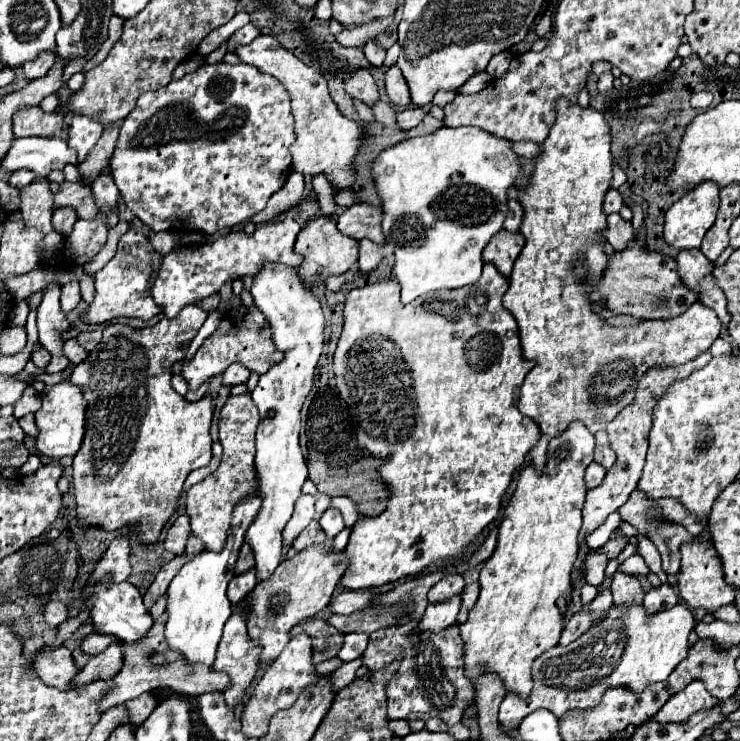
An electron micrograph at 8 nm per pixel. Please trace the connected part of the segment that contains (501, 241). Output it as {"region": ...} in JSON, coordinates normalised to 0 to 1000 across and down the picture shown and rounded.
{"region":[[[676,310],[676,316],[670,316],[665,321],[665,327],[659,327],[659,332],[654,335],[654,354],[665,354],[681,372],[689,372],[695,351],[700,348],[700,343],[708,335],[708,318],[703,313],[686,313],[686,310]]]}

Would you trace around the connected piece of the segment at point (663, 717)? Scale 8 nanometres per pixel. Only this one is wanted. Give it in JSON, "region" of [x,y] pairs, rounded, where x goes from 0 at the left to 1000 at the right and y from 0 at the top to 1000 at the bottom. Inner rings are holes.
{"region":[[[941,918],[932,920],[919,937],[911,937],[903,950],[892,955],[892,961],[884,966],[884,972],[900,977],[900,974],[924,974],[932,964],[949,958],[949,955],[962,955],[970,950],[970,942],[962,939],[951,920]]]}

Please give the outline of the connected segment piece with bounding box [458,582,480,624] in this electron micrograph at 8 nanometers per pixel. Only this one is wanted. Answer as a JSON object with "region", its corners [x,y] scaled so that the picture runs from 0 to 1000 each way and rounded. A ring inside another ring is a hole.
{"region":[[[643,785],[627,791],[627,799],[624,799],[624,821],[622,821],[622,829],[619,829],[619,842],[624,842],[632,834],[632,826],[641,821],[641,815],[646,810],[646,796],[649,796],[649,791]]]}

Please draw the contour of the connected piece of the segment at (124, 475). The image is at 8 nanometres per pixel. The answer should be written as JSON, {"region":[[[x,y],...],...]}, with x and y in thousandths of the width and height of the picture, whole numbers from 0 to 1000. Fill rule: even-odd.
{"region":[[[259,410],[259,413],[251,413],[238,429],[219,429],[214,437],[208,440],[200,440],[200,443],[176,443],[176,440],[168,440],[168,437],[146,437],[141,443],[141,453],[138,453],[138,462],[122,475],[122,480],[116,483],[116,489],[105,491],[97,502],[97,513],[103,521],[111,524],[114,529],[114,537],[119,543],[119,559],[116,559],[116,588],[114,588],[114,596],[105,607],[105,613],[100,615],[100,626],[97,626],[97,634],[100,634],[100,642],[97,642],[97,653],[100,653],[100,667],[103,667],[103,677],[105,677],[105,686],[103,686],[103,699],[105,699],[105,710],[108,713],[119,713],[119,710],[135,710],[138,715],[162,715],[168,710],[181,710],[184,713],[184,721],[186,721],[186,729],[197,737],[205,737],[214,731],[214,723],[219,718],[219,713],[224,710],[224,704],[235,696],[235,691],[241,688],[241,677],[243,677],[243,667],[246,667],[246,656],[249,656],[249,648],[254,645],[254,640],[270,629],[281,629],[284,621],[286,621],[286,591],[284,591],[284,567],[286,567],[286,543],[284,537],[273,537],[268,543],[251,543],[232,521],[230,521],[230,510],[232,510],[232,491],[235,489],[243,489],[249,480],[251,480],[251,472],[259,462],[259,456],[268,451],[270,440],[276,437],[276,432],[281,429],[281,421],[276,421],[270,413]]]}

